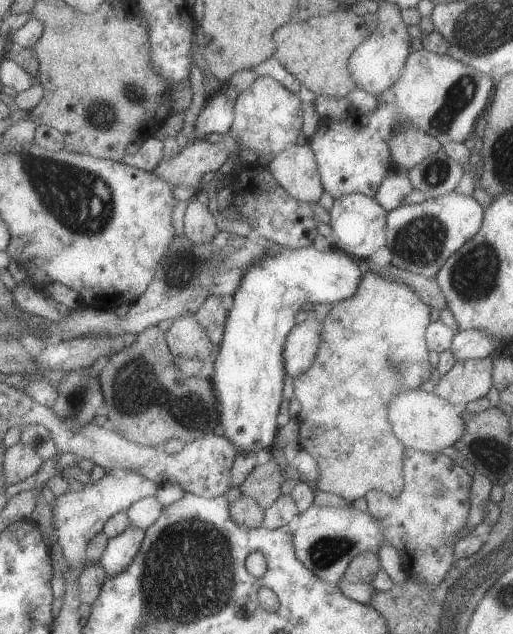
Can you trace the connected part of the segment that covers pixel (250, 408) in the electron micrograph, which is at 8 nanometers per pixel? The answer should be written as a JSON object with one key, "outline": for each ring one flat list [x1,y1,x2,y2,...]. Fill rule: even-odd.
{"outline":[[312,246,306,248,284,248,279,253,266,250,265,257,251,264,244,273,238,290,232,296,232,308,227,313,225,329,219,344,218,355,214,361,214,375,210,383,216,395,219,409,219,434,234,448,236,453,254,453,271,449,281,425,278,408,281,403,284,369,282,347,286,335,295,325,294,315,304,309,306,303,331,304,346,301,357,289,362,275,362,264,335,248,329,251,316,251]]}

